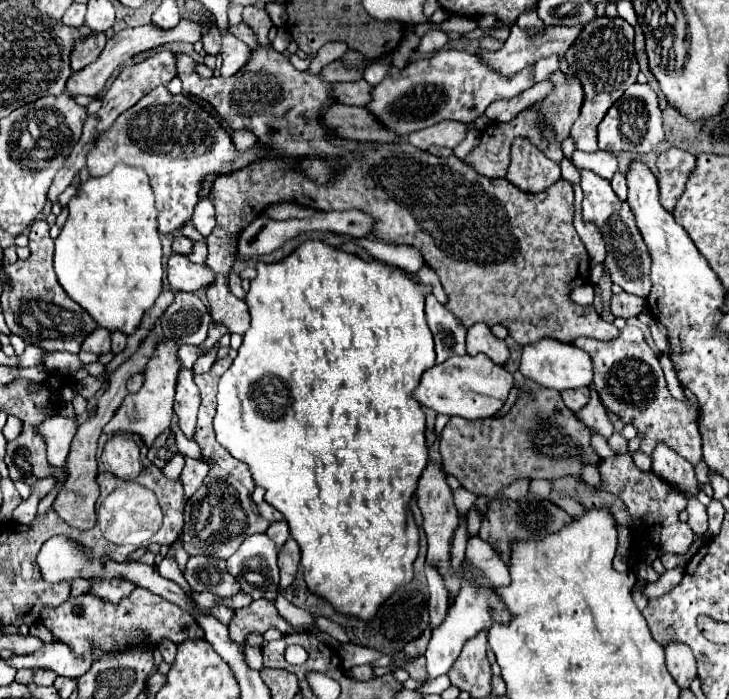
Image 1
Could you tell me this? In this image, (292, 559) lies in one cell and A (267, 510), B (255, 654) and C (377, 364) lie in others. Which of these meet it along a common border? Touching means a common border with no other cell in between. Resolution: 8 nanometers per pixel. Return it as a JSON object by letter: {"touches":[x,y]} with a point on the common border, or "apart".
{"A":"apart","B":"apart","C":{"touches":[298,547]}}

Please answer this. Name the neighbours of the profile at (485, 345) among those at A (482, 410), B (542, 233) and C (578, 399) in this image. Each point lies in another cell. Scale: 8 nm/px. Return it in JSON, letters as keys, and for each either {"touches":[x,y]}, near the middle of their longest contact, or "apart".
{"A":{"touches":[487,356]},"B":{"touches":[480,322]},"C":"apart"}

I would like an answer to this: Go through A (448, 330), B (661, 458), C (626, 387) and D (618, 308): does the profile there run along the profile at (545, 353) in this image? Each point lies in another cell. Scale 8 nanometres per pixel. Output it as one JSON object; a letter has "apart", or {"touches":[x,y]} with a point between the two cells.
{"A":"apart","B":"apart","C":{"touches":[589,358]},"D":"apart"}

